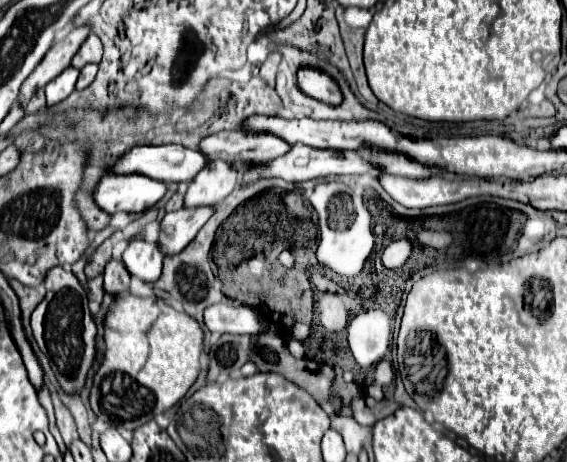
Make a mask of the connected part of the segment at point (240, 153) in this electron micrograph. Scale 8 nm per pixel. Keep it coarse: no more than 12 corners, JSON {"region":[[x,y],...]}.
{"region":[[223,131],[201,139],[207,159],[237,165],[275,159],[289,145],[273,135]]}

